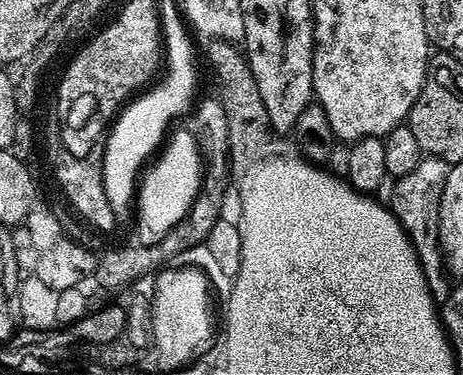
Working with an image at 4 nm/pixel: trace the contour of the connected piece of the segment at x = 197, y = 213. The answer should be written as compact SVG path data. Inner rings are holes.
M219 115L215 118L207 117L199 126L194 126L193 132L205 158L205 168L202 170L202 185L198 197L192 203L191 209L176 226L154 244L138 247L139 249L111 249L104 257L100 256L93 281L101 288L123 289L126 285L141 280L146 273L154 274L162 270L168 263L174 262L179 253L202 246L219 218L222 218L222 203L226 197L227 185L232 179L228 162L227 123Z

